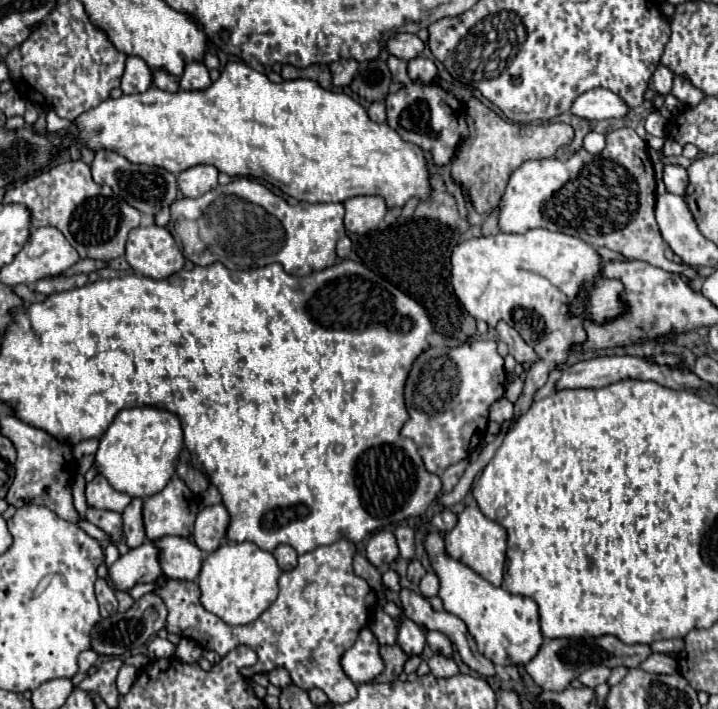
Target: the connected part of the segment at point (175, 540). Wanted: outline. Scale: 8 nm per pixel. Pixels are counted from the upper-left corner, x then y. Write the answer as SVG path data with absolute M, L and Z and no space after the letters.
M162 537L162 541L154 541L156 549L158 549L158 561L160 561L160 569L166 577L170 579L186 579L186 581L194 581L202 569L202 551L188 539L184 537Z

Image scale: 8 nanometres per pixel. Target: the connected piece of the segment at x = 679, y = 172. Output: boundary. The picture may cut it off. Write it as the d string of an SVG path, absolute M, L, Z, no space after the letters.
M664 165L664 175L662 175L664 187L668 193L674 195L684 195L686 185L688 185L688 173L684 167L678 165Z

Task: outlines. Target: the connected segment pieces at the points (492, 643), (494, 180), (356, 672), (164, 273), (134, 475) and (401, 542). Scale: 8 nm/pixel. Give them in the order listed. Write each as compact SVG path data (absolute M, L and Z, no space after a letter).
M430 531L424 537L424 547L430 559L430 565L440 581L438 597L444 603L444 611L460 617L472 637L478 643L478 651L488 657L494 665L518 665L530 661L540 645L542 633L538 623L538 605L524 595L512 595L502 587L494 587L470 567L452 559L446 553L444 539L438 531Z
M472 97L466 103L466 123L470 129L470 137L462 143L462 147L454 155L450 177L456 185L468 191L470 203L476 209L476 213L492 213L498 207L498 201L504 193L510 173L516 171L524 161L548 159L560 147L568 145L574 137L574 129L566 123L546 123L546 125L508 123L476 97Z
M370 629L360 631L358 641L344 653L342 667L354 685L372 683L384 671L384 661L378 651L378 639Z
M160 225L132 229L124 257L134 271L152 279L164 279L184 267L182 251L170 231Z
M158 407L122 409L100 439L96 467L116 491L146 499L166 487L176 471L176 459L182 447L182 425L174 413Z
M400 525L394 529L394 537L400 549L400 557L412 559L414 557L414 531L406 525Z

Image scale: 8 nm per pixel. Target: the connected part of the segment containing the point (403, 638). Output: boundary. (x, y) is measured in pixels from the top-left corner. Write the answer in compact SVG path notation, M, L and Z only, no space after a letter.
M408 617L402 619L400 629L398 629L398 645L402 647L404 653L408 655L420 655L424 649L424 631Z

